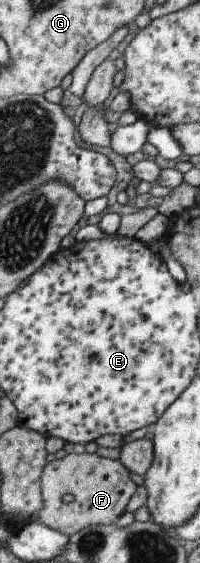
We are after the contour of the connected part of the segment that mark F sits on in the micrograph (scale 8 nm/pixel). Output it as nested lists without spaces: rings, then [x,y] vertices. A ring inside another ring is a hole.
[[[77,447],[76,451],[66,454],[59,460],[47,462],[39,478],[40,498],[42,505],[38,511],[38,524],[51,531],[71,537],[76,531],[98,525],[111,525],[126,511],[126,506],[136,490],[130,475],[117,459],[101,457],[96,453],[87,454],[87,450]],[[63,496],[71,496],[71,502],[63,502]]]

